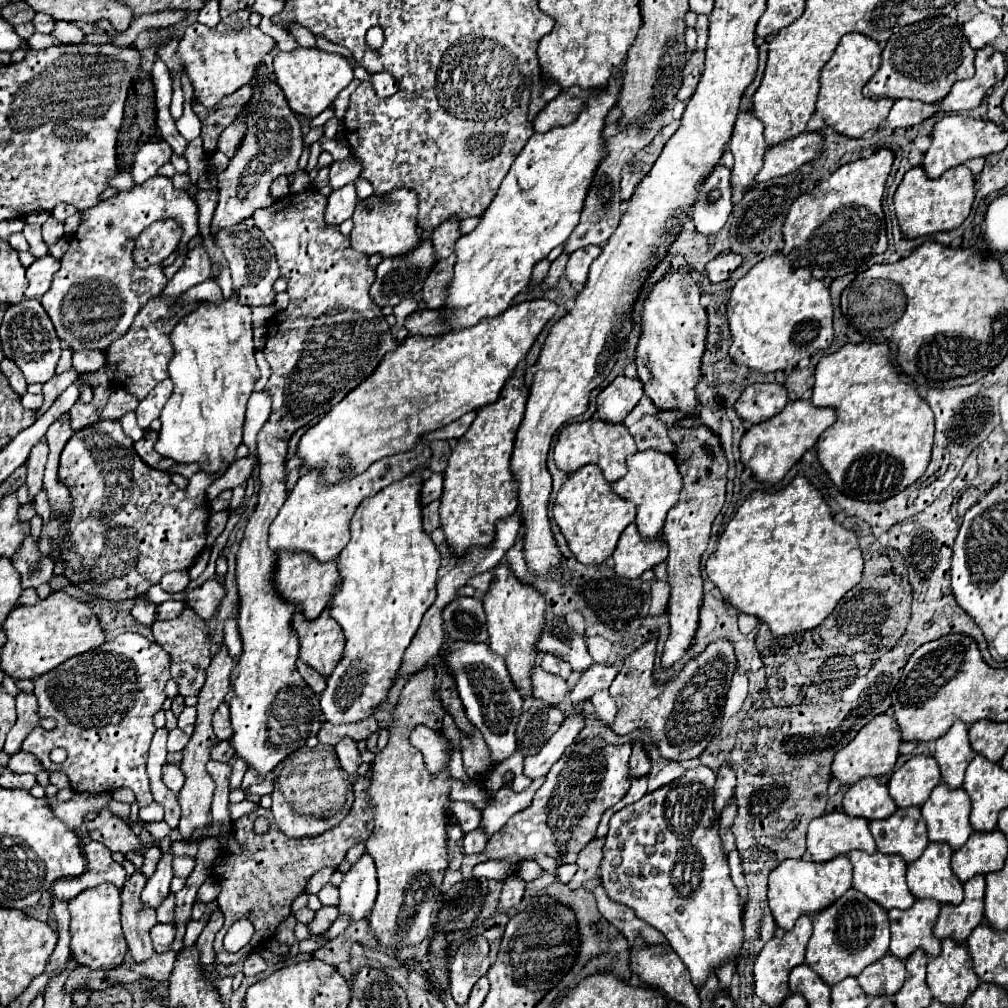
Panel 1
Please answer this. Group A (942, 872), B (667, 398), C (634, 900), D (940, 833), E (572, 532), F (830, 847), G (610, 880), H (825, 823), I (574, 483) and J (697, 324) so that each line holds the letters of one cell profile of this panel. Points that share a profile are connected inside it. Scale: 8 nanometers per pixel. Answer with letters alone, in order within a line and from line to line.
A
B J
C G
D
E I
F H

